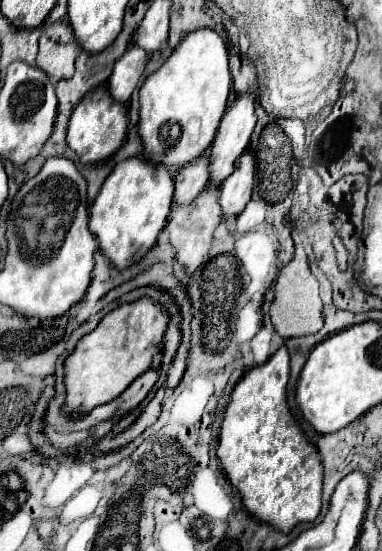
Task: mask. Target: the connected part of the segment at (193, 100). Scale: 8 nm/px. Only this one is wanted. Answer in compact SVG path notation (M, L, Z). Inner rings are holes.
M197 29L189 33L171 57L145 79L139 91L139 135L145 147L145 157L151 163L161 163L171 171L179 171L215 139L215 131L227 109L231 93L231 73L227 67L227 47L213 29ZM175 127L179 127L175 143Z

